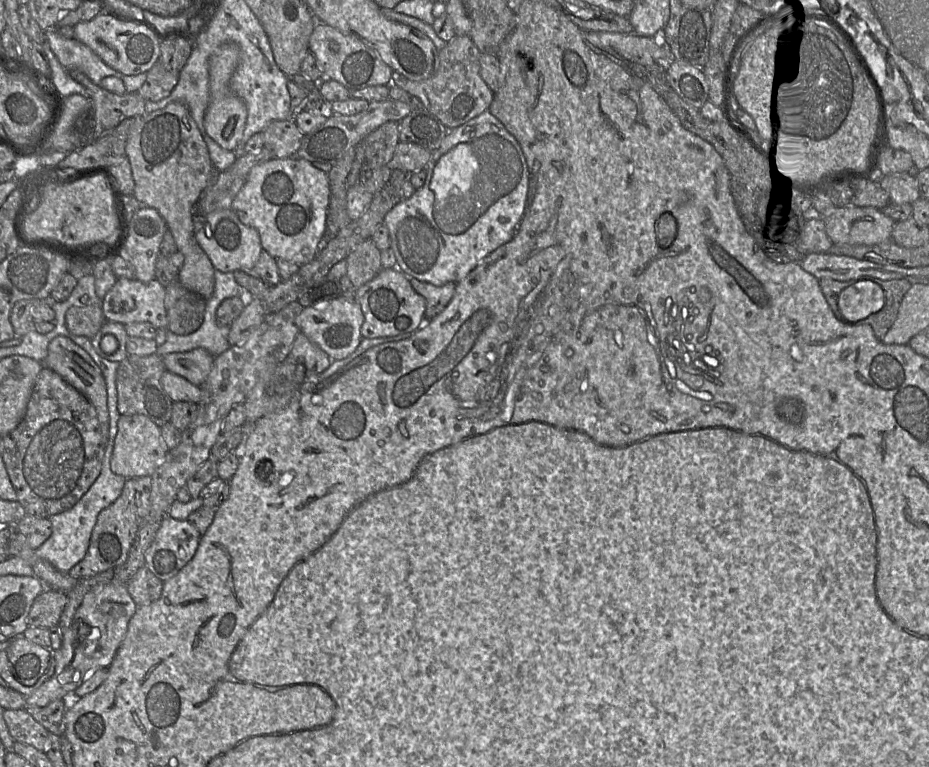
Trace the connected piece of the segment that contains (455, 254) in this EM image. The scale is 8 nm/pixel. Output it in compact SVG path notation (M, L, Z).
M486 110L466 123L454 129L449 129L439 148L432 151L431 157L423 169L427 172L424 185L417 189L411 197L396 204L384 218L384 224L389 231L390 248L396 258L396 268L408 278L415 278L435 286L442 286L448 282L458 283L488 254L513 239L526 210L529 183L527 161L516 138L490 111Z

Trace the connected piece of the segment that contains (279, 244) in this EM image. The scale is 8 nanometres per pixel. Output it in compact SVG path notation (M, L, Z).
M297 157L272 158L254 166L231 209L246 226L255 228L264 251L298 265L312 261L326 238L330 185L328 174Z

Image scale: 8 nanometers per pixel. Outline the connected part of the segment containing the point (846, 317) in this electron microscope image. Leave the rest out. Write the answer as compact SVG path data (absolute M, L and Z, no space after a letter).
M858 280L842 290L838 308L844 322L856 324L880 311L885 304L883 288L871 280Z

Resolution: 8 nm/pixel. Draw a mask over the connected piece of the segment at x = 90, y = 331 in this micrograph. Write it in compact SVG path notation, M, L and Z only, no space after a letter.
M101 305L73 306L65 314L65 324L68 331L73 335L89 339L98 333L106 321Z

